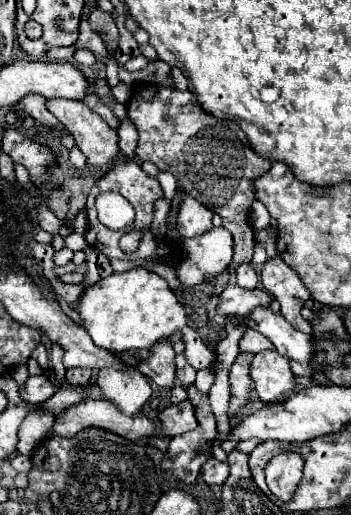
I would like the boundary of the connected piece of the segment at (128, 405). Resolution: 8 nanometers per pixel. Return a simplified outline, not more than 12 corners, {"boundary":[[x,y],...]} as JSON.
{"boundary":[[104,368],[96,384],[102,398],[126,416],[152,396],[134,368]]}

